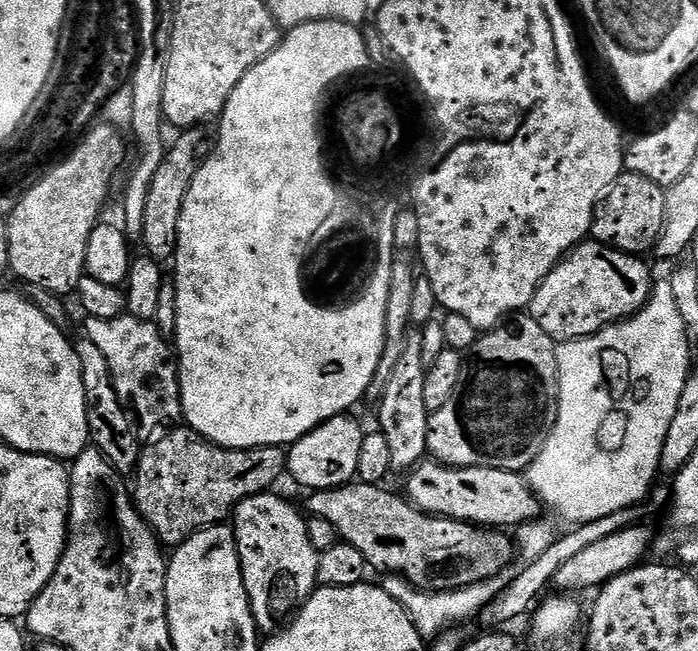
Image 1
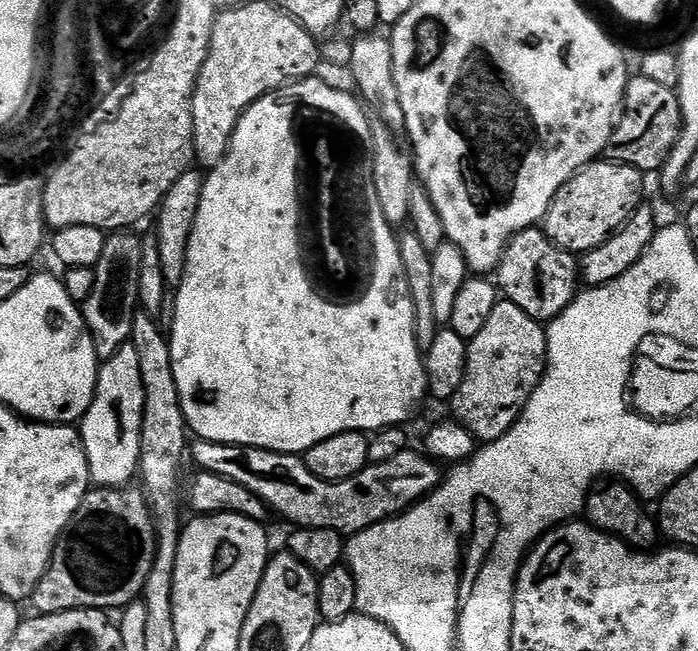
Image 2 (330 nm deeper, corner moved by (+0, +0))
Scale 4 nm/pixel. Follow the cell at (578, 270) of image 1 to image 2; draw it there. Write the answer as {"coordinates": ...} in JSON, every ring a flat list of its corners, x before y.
{"coordinates":[[539,227,527,228,526,231,518,233,512,237,512,241,504,248,504,253,500,256,500,265,494,273,495,283,502,293,503,299,514,302,518,310,526,310,530,318,541,322,550,322,558,314,566,310,578,295,576,280,578,284,578,260,571,252,565,252,563,248,557,248]]}

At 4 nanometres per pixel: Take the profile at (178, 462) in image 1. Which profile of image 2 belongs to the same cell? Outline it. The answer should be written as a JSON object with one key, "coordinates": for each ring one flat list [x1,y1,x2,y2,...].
{"coordinates":[[135,487,101,488,85,494,82,506,72,516,72,521,64,527,58,538,52,561,48,563,46,574,32,592,30,604,41,616,69,612,79,608,99,608,101,610,123,610,143,593,146,578,156,553,156,528,152,524,152,509,148,507,143,491]]}

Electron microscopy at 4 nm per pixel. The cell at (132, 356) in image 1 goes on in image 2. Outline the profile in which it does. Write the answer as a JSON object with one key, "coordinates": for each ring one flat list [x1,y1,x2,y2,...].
{"coordinates":[[117,230,108,236,106,246,102,250,102,258,96,263,94,274,94,290,90,290,90,298,84,301,82,311,84,321,88,323,88,333,92,336,94,350,101,361,110,359,124,344,129,343,132,334,132,320,140,308,140,275,142,274,142,250,144,245,141,237,131,236,128,230]]}

